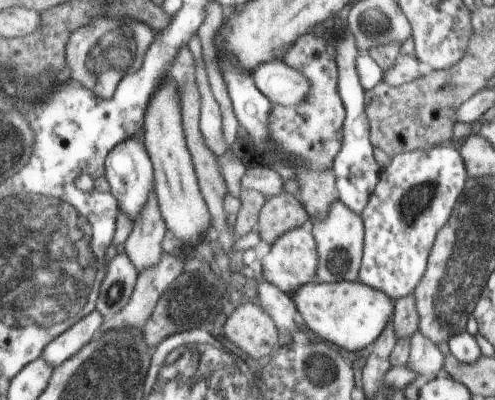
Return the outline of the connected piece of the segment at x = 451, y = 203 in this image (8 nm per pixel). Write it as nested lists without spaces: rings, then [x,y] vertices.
[[[438,145],[428,150],[403,152],[392,158],[391,164],[382,169],[378,184],[361,212],[365,241],[358,281],[385,292],[394,300],[405,298],[413,292],[426,272],[427,260],[438,231],[448,222],[468,186],[464,163],[456,147]]]

